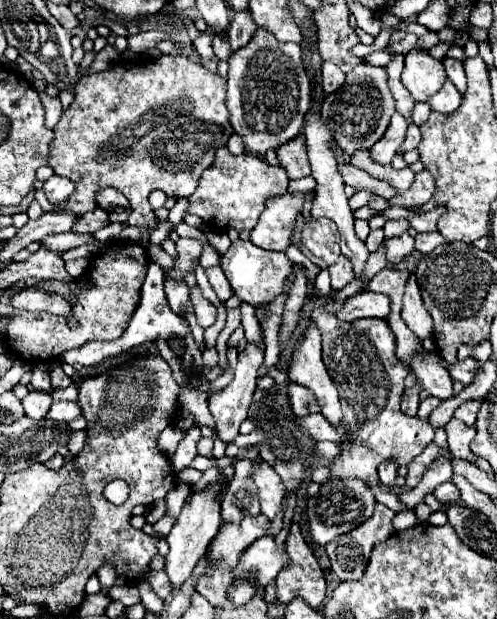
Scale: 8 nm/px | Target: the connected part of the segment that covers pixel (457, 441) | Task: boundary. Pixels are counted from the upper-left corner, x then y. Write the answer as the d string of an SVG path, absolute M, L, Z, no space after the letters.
M452 418L446 426L444 426L446 434L448 434L448 446L450 452L454 454L454 458L466 460L466 462L476 462L476 456L470 452L470 440L476 436L476 430L466 426L464 422Z

